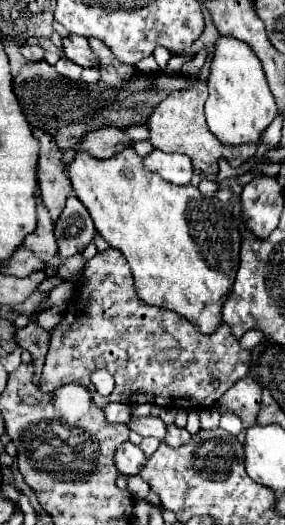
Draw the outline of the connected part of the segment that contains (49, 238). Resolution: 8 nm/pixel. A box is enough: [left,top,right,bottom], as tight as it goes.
[23,190,57,262]

